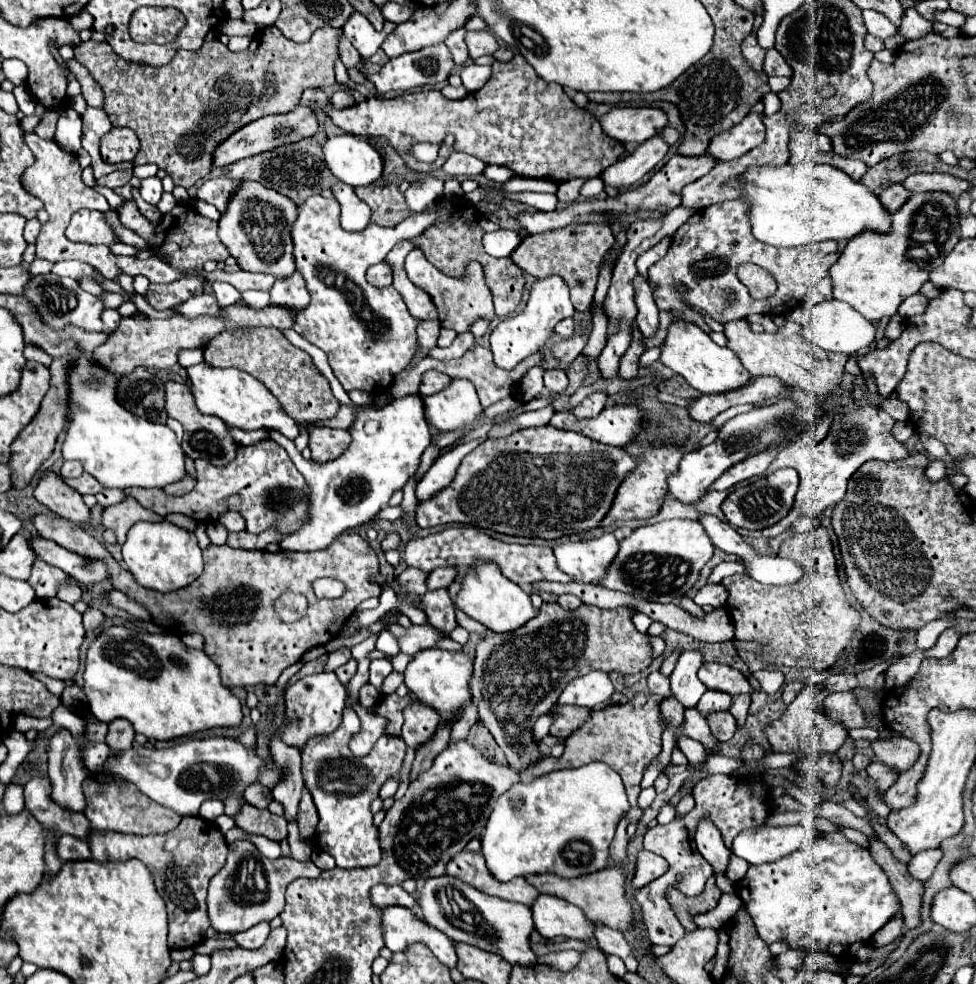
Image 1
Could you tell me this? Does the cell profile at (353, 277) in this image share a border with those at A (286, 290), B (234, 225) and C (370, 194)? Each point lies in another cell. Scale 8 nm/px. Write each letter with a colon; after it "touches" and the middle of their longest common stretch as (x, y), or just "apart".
A: touches (306, 287)
B: touches (292, 238)
C: touches (390, 225)

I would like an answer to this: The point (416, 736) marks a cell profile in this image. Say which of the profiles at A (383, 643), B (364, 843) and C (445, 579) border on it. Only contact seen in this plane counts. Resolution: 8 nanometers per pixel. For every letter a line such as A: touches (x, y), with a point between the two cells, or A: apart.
A: apart
B: touches (403, 740)
C: apart

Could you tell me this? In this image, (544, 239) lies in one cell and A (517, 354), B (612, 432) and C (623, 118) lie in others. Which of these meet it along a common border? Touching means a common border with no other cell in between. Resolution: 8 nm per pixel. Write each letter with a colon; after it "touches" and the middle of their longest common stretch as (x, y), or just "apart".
A: touches (567, 286)
B: apart
C: apart

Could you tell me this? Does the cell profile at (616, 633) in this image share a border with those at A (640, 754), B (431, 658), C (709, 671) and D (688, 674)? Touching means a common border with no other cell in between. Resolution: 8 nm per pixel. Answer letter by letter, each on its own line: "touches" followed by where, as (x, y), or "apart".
A: touches (534, 764)
B: touches (469, 681)
C: apart
D: apart

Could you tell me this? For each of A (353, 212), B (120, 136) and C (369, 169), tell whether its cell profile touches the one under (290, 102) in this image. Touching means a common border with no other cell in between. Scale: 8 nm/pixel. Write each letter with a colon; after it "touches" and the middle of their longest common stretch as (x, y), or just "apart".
A: apart
B: touches (135, 134)
C: apart

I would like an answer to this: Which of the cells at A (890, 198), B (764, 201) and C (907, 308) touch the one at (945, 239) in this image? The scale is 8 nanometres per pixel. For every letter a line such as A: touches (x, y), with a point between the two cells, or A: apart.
A: touches (901, 205)
B: touches (873, 229)
C: touches (905, 298)

